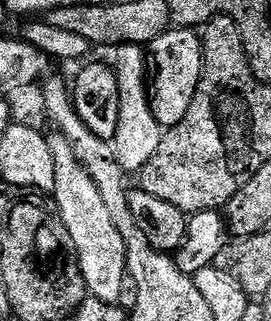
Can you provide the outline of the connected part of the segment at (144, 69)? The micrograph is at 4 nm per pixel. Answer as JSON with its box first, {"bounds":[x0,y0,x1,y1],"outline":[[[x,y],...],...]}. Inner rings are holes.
{"bounds":[110,44,165,174],"outline":[[[117,44],[110,59],[112,73],[118,78],[118,128],[112,145],[118,162],[125,173],[136,174],[162,142],[165,129],[150,110],[148,101],[148,58],[145,49],[138,44]]]}

